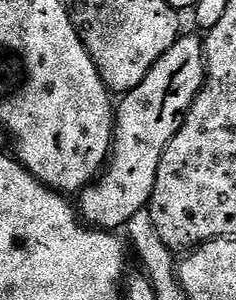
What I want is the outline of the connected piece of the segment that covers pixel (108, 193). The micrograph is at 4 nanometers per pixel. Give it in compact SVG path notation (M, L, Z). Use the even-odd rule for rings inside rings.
M180 36L152 64L148 76L121 95L114 115L114 144L102 171L76 198L79 218L91 228L118 232L136 212L147 209L156 188L156 172L164 148L176 136L190 105L206 82L206 52L201 37Z

